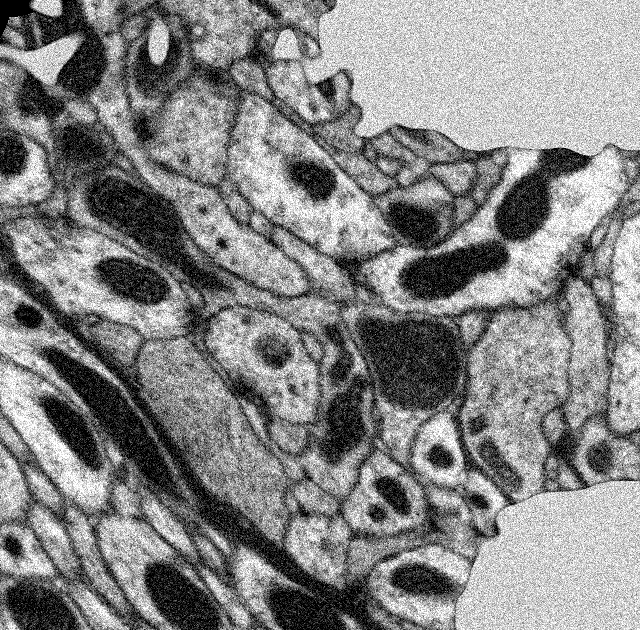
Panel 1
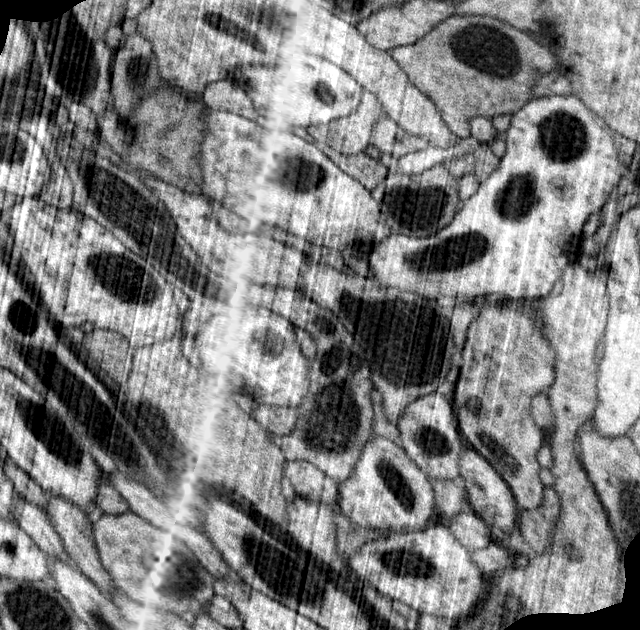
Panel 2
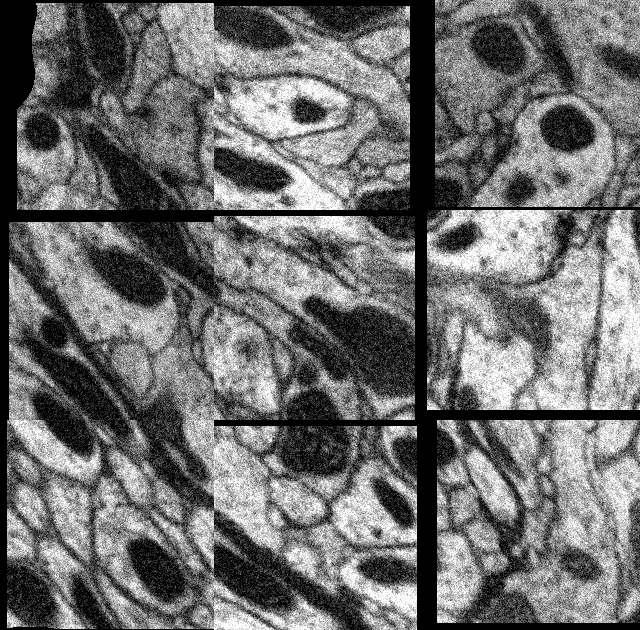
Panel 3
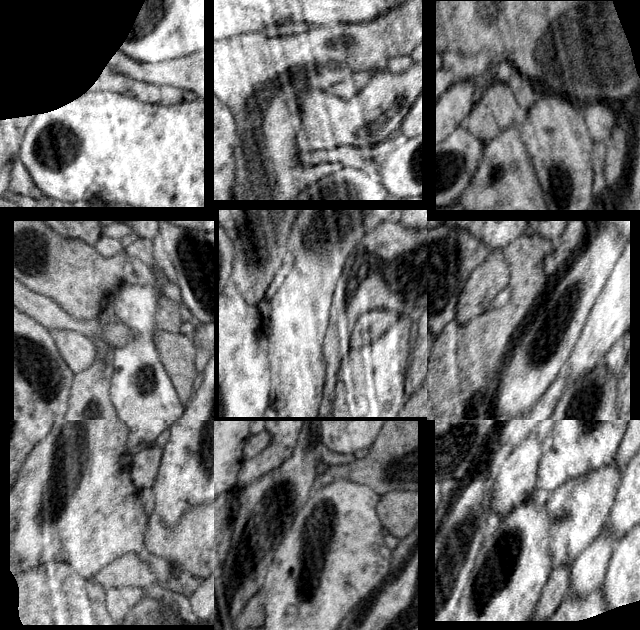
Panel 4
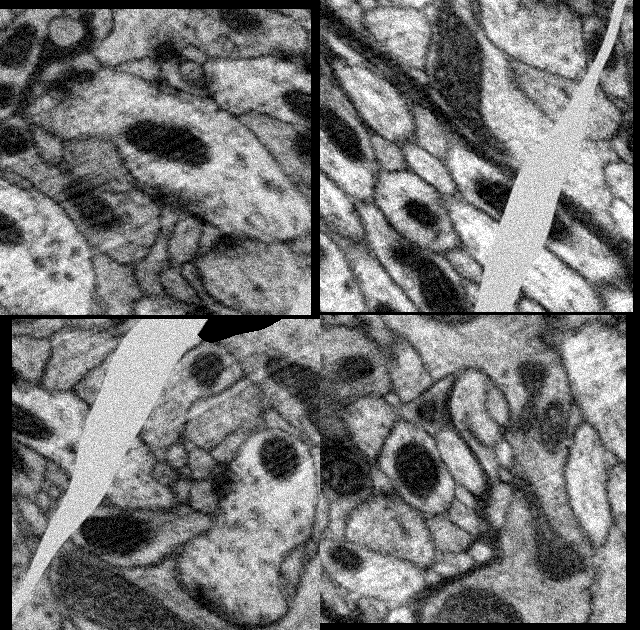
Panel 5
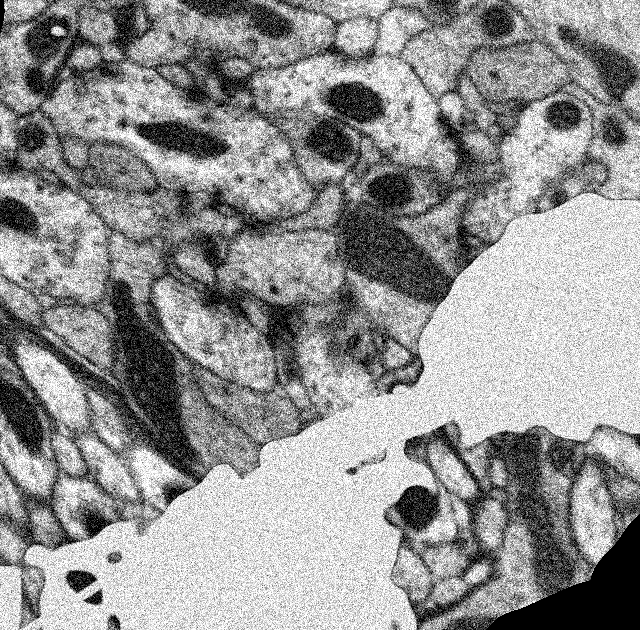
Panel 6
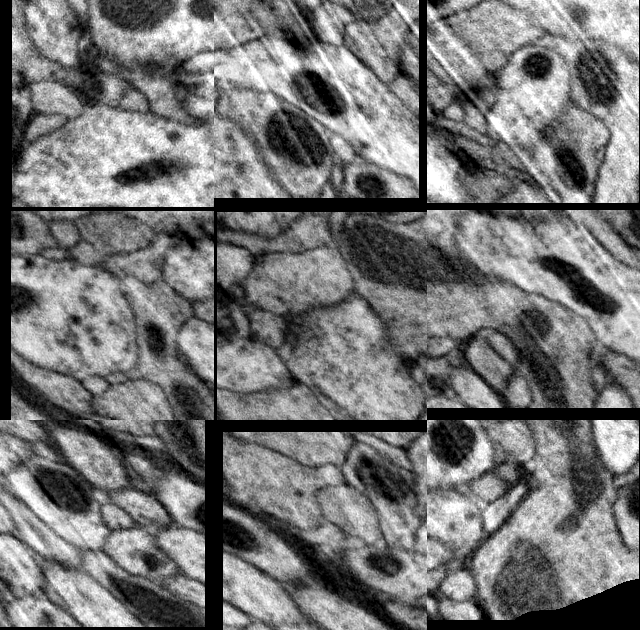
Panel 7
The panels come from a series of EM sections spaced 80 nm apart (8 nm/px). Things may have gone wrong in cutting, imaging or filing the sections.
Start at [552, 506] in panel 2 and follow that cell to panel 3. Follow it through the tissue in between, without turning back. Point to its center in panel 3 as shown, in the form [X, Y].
[535, 527]

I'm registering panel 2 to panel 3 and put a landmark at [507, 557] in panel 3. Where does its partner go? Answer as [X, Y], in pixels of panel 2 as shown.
[495, 551]

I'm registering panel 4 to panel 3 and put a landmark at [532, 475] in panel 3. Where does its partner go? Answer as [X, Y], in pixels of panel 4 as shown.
[411, 63]

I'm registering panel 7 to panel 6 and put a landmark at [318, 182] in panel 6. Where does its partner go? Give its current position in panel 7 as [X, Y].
[297, 179]

